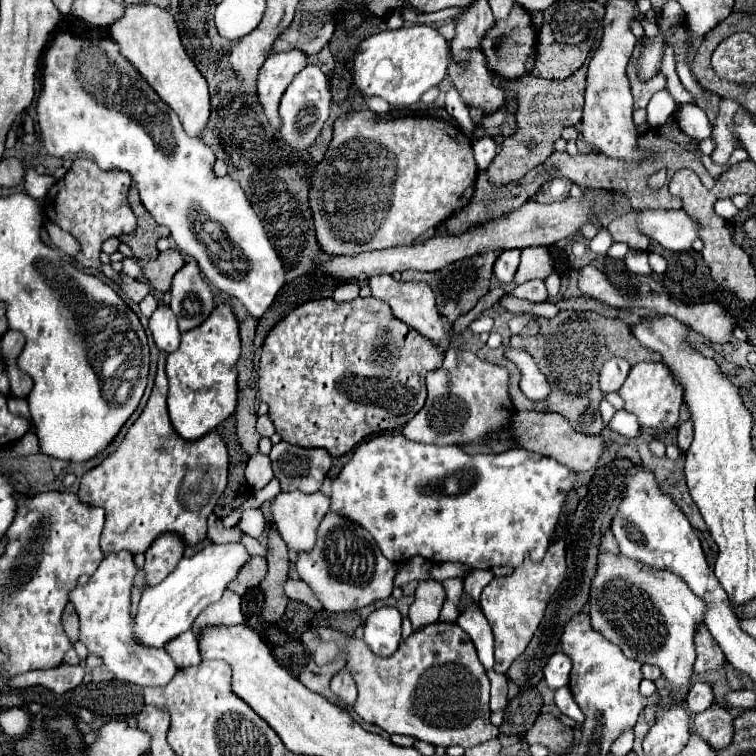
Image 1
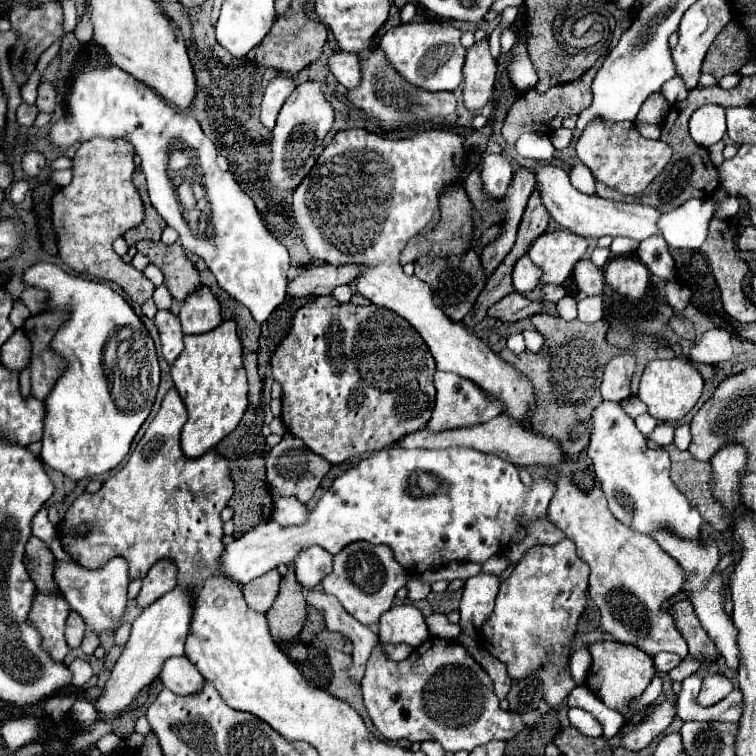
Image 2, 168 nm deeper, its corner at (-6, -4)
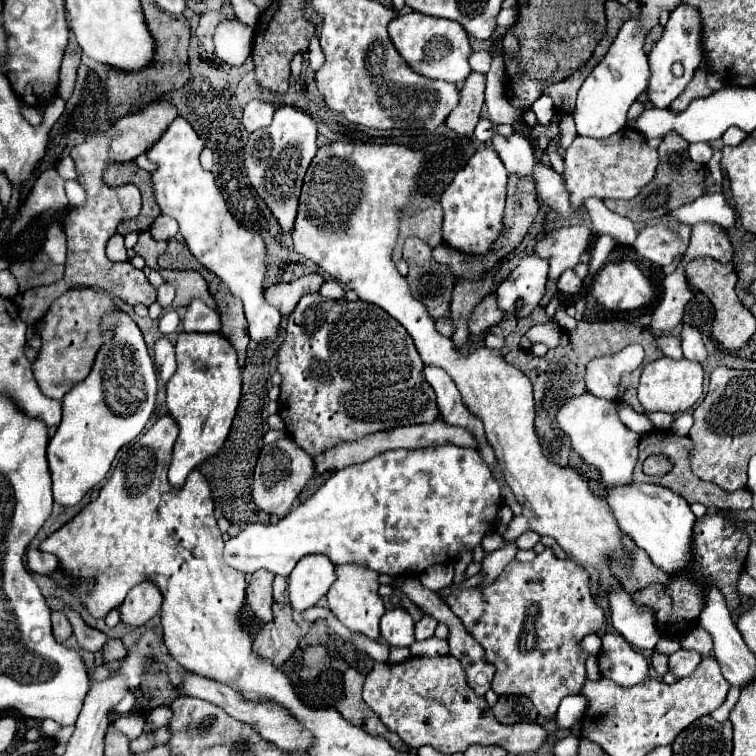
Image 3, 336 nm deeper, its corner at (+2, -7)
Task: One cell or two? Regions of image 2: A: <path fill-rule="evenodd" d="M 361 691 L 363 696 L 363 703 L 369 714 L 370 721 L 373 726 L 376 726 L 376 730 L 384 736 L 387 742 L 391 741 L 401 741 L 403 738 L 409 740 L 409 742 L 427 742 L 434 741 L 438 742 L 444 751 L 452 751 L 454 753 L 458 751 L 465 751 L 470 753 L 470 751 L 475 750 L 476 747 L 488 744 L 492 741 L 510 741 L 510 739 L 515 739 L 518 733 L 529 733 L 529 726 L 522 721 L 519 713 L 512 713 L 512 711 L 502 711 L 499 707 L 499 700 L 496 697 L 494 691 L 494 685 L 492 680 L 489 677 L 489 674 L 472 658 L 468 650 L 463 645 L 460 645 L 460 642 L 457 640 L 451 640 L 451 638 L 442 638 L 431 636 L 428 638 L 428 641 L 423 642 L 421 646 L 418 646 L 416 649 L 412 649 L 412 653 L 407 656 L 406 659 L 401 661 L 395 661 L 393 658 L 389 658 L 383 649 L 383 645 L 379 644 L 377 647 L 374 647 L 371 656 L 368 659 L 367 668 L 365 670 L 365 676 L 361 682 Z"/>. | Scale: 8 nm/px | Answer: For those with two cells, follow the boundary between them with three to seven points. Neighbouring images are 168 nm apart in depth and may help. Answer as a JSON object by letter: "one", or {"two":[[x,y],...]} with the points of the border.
{"A":"one"}

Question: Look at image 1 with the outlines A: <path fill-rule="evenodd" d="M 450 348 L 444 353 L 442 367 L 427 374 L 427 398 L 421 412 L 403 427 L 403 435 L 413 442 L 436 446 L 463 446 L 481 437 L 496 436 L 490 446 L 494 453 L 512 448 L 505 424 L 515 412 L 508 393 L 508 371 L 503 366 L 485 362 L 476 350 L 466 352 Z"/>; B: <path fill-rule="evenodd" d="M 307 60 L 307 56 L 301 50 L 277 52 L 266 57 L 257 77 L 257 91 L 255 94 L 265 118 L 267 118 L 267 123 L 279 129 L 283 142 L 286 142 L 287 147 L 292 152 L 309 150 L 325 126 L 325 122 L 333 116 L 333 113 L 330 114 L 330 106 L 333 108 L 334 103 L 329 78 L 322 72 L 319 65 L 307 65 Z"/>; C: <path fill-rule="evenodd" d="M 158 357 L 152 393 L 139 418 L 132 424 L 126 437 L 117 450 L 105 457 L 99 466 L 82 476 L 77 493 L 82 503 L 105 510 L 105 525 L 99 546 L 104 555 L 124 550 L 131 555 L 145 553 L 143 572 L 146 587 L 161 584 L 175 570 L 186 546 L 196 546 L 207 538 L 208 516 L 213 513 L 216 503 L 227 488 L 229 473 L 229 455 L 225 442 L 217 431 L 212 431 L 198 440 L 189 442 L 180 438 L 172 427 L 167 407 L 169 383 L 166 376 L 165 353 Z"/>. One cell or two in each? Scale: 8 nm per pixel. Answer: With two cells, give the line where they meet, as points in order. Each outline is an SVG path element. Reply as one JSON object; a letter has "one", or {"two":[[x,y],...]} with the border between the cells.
{"A":"one","B":{"two":[[307,65],[291,80],[283,91],[278,103],[279,128]]},"C":{"two":[[185,546],[175,533],[166,532],[161,534],[145,550],[145,553]]}}

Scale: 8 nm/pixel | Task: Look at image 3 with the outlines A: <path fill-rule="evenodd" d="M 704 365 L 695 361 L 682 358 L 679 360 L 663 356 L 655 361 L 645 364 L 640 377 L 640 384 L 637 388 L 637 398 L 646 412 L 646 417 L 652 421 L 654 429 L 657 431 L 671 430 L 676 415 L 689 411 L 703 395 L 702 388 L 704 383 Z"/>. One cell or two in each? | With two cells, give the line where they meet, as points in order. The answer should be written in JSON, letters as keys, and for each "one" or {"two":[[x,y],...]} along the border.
{"A":{"two":[[646,412],[663,410],[676,414]]}}

